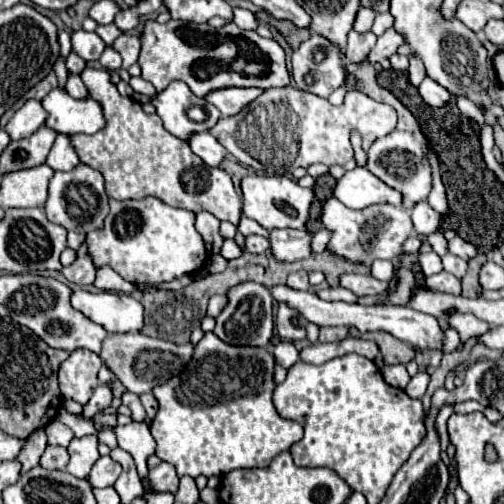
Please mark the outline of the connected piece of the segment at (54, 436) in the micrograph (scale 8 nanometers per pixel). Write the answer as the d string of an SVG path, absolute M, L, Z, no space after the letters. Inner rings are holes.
M52 420L52 424L48 424L44 430L48 434L48 444L60 444L66 448L70 444L70 440L74 438L72 430L58 420Z

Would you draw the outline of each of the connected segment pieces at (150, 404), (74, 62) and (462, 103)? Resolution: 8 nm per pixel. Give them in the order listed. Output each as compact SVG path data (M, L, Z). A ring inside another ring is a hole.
M140 394L140 400L142 400L144 408L146 408L146 418L144 418L144 422L150 424L152 418L154 418L154 414L156 414L156 410L158 410L158 402L156 402L156 398L154 398L152 394Z
M70 52L70 54L68 54L68 58L66 58L66 68L68 68L68 72L80 74L80 72L84 70L84 66L86 66L86 62L84 62L80 56L76 56L76 52Z
M458 96L456 98L456 104L461 111L463 120L475 120L480 130L486 126L486 120L481 113L480 109L465 96Z

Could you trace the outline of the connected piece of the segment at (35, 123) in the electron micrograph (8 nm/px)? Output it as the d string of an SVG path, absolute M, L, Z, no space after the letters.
M28 100L4 126L12 140L22 140L34 134L46 120L46 112L38 100Z

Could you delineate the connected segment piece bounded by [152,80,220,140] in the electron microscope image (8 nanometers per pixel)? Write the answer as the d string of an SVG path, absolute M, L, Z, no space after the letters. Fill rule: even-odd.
M174 80L172 84L168 84L168 88L164 88L164 92L158 92L152 98L152 104L158 116L162 118L164 128L182 140L188 140L192 132L202 132L202 130L212 128L216 120L220 118L220 112L212 104L192 94L192 90L180 80ZM190 106L202 106L206 110L206 120L204 122L190 120L186 116L186 110Z

